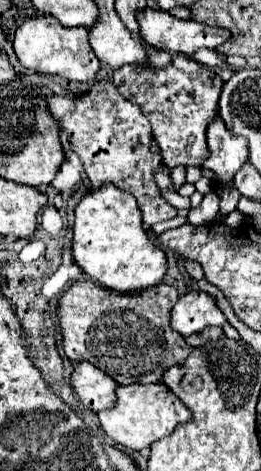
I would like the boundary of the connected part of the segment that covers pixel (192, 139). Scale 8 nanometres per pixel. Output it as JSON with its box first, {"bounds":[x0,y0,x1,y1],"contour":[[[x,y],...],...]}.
{"bounds":[113,54,223,168],"contour":[[[171,54],[171,62],[165,68],[147,66],[121,66],[113,70],[113,86],[117,92],[141,108],[153,128],[155,142],[161,150],[161,164],[167,168],[175,166],[201,166],[207,154],[207,126],[211,114],[217,114],[217,102],[223,88],[219,74],[207,66],[185,58],[183,54]]]}

